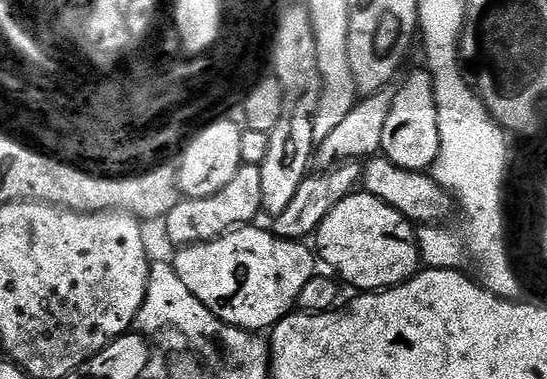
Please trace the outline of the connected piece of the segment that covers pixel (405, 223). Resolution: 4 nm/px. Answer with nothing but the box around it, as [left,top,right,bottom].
[313,191,421,291]

